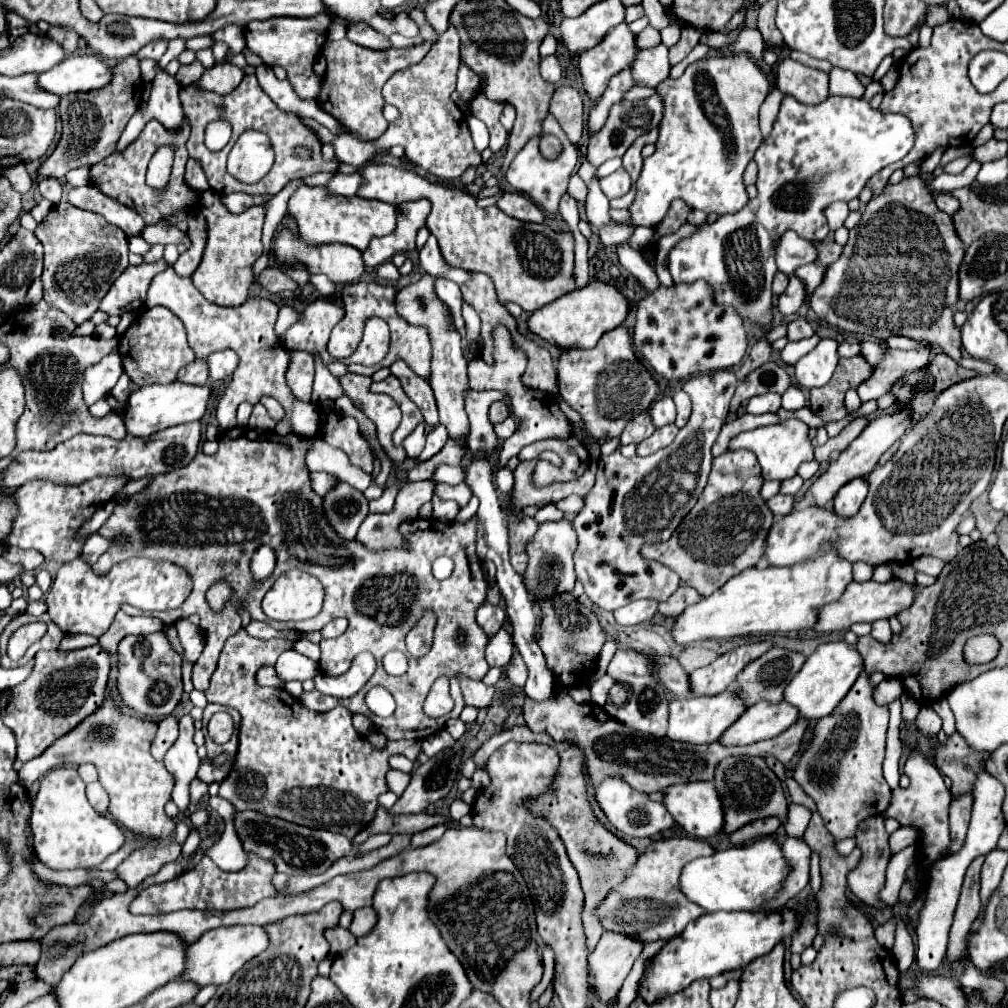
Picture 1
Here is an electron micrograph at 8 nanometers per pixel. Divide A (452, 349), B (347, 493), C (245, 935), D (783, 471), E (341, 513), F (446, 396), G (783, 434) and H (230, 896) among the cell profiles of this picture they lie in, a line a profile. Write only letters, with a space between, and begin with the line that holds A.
A F
B E
C
D G
H

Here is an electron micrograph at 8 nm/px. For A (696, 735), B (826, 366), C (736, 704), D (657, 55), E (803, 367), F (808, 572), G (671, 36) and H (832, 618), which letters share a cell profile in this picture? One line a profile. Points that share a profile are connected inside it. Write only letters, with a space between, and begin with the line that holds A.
A C
B E
D
F
G
H

